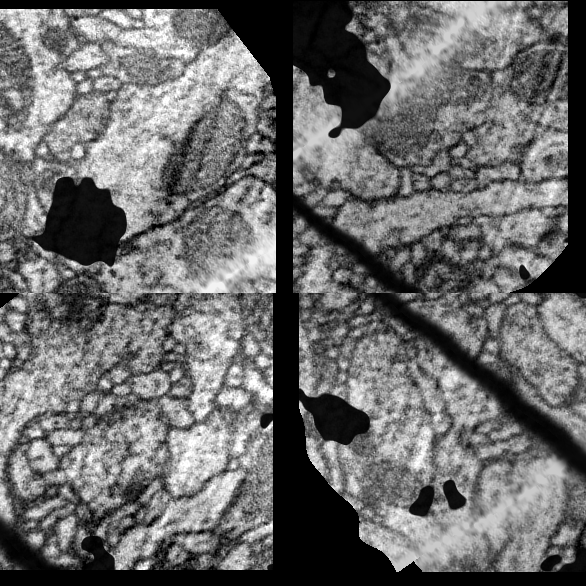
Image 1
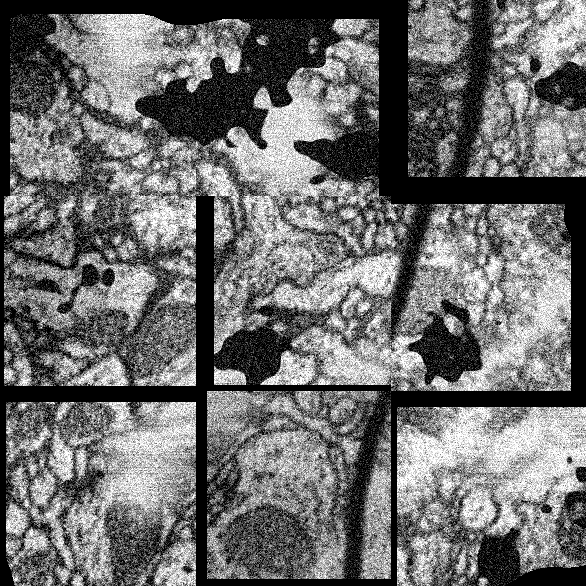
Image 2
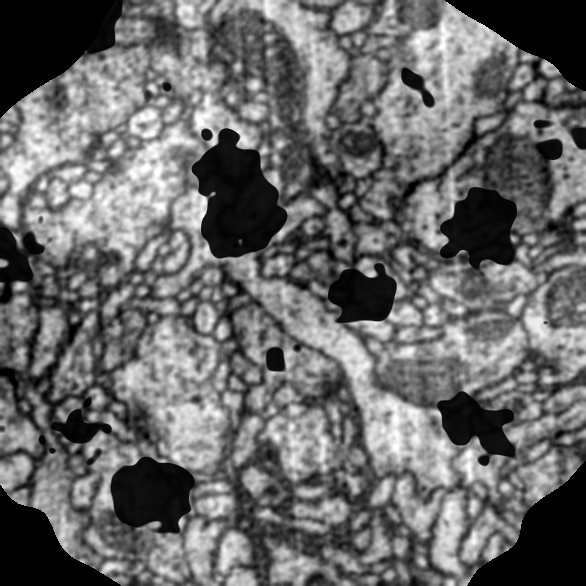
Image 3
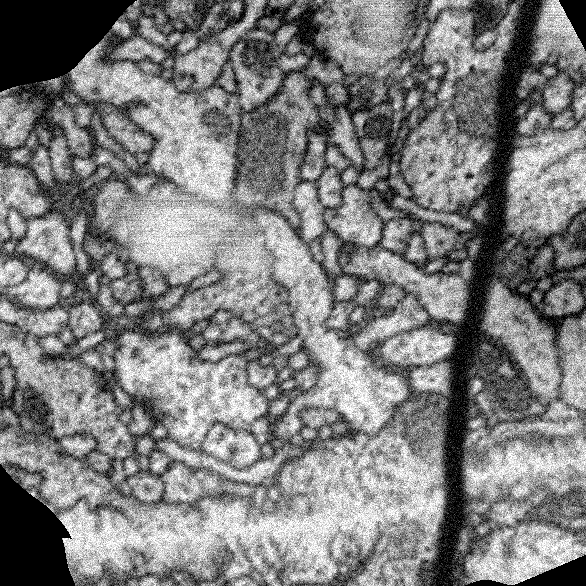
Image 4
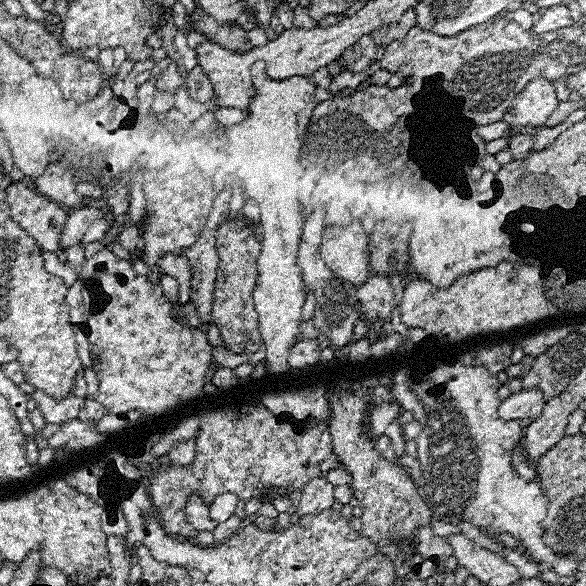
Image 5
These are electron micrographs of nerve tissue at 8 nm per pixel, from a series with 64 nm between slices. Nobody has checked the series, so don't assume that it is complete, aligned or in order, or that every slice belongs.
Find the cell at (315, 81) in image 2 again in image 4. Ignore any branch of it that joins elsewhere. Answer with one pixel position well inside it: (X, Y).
(159, 462)

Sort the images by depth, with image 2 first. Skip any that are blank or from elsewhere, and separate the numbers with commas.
2, 4, 3, 5, 1

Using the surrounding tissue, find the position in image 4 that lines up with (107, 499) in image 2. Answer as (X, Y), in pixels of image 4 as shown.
(338, 25)

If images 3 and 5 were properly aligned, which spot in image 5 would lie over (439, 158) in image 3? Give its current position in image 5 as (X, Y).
(486, 283)

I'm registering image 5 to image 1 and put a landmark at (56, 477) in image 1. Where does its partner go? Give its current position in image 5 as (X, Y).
(193, 479)

